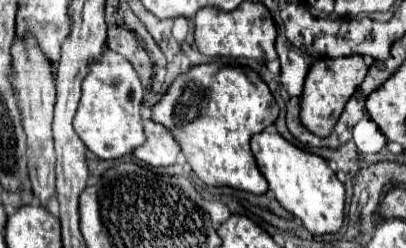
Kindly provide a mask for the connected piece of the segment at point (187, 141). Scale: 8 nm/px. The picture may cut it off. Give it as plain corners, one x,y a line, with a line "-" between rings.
219,61
195,65
175,77
163,99
151,107
151,119
171,131
187,163
203,183
227,185
255,195
267,191
267,181
257,169
249,141
275,123
277,115
279,107
269,87
255,71

